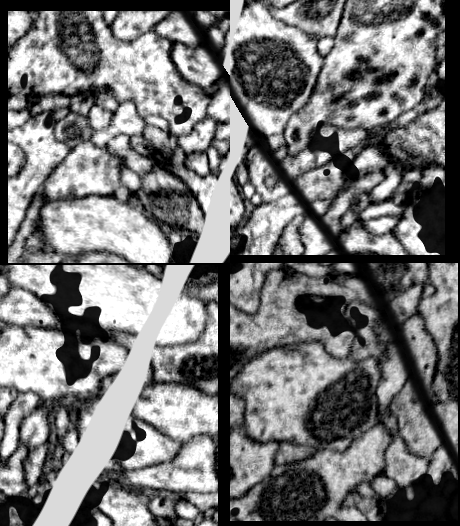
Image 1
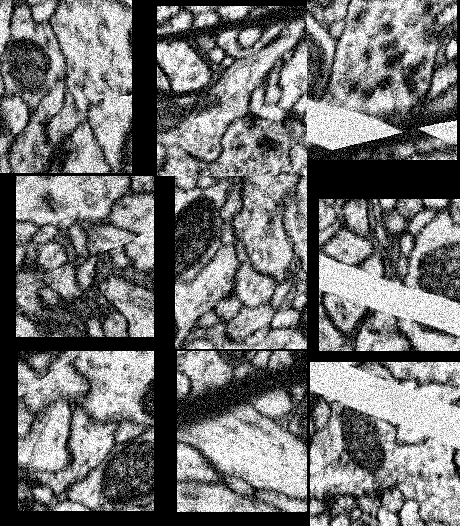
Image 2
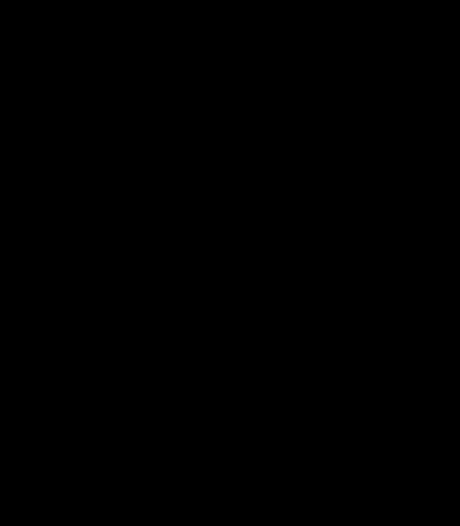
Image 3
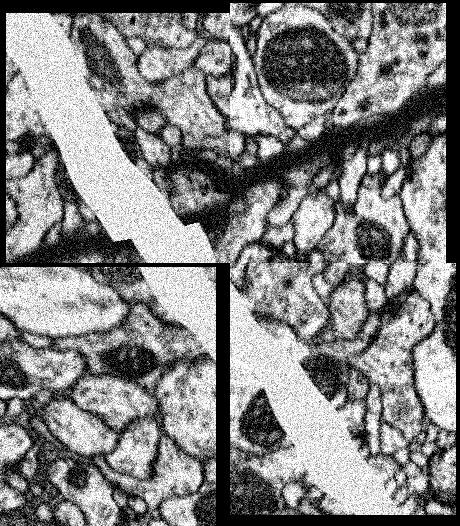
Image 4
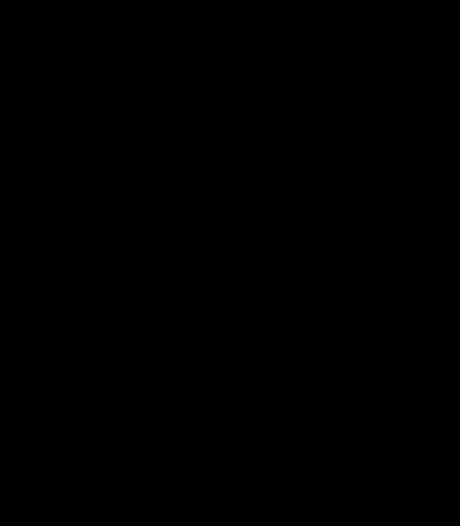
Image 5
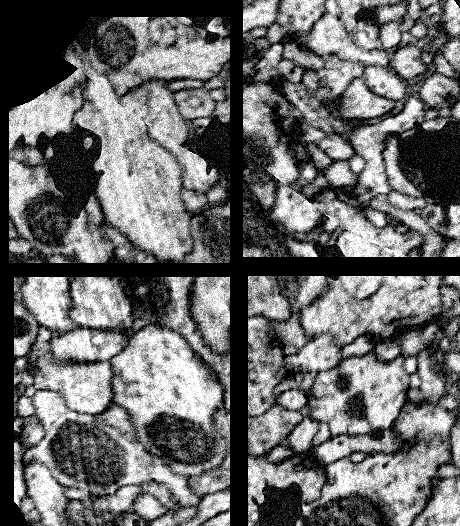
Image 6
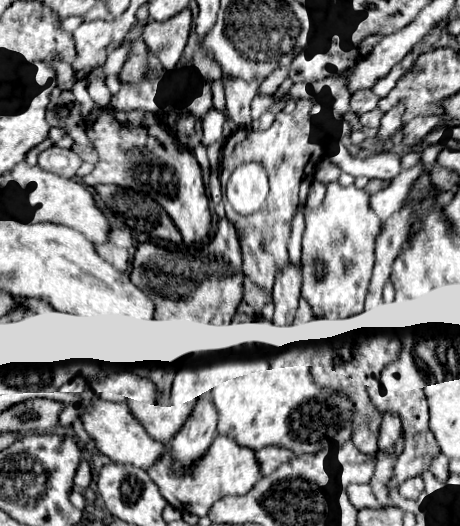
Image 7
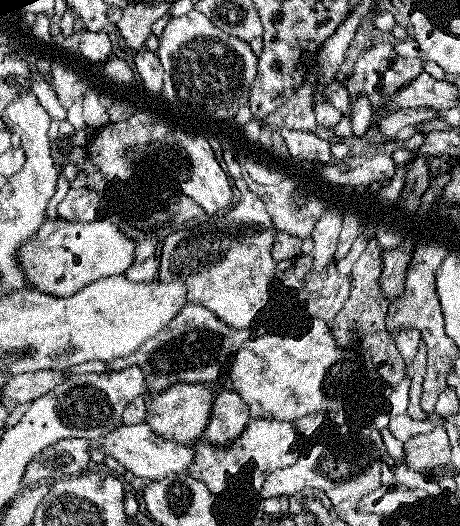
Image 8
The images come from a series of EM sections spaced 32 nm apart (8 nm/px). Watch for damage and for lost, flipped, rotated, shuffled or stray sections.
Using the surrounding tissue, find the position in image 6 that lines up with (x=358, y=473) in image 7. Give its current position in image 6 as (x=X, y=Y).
(x=164, y=496)

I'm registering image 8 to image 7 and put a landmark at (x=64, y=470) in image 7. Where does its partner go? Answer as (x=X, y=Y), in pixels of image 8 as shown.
(x=112, y=506)

